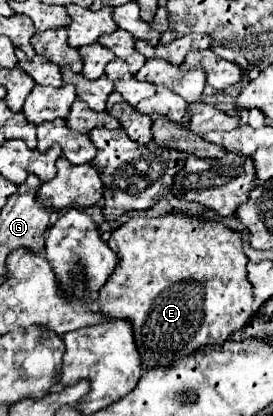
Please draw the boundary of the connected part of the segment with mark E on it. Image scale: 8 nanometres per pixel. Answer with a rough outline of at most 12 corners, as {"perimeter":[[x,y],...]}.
{"perimeter":[[180,214],[112,232],[96,312],[146,368],[250,320],[242,234]]}

